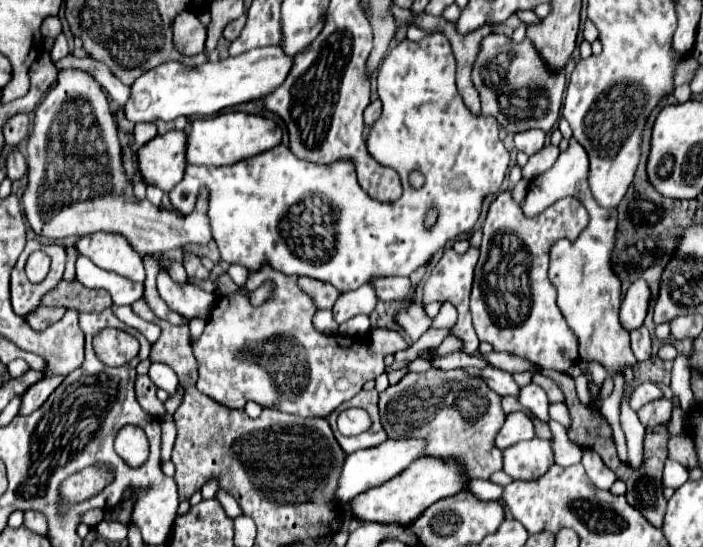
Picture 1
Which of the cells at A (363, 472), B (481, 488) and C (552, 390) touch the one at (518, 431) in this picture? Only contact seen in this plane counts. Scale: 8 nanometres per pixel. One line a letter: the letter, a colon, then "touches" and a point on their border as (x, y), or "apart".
A: apart
B: apart
C: apart

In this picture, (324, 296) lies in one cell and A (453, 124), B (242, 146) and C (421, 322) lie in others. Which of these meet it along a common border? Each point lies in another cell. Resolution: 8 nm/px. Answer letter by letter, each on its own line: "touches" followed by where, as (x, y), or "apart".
A: touches (322, 281)
B: apart
C: apart

